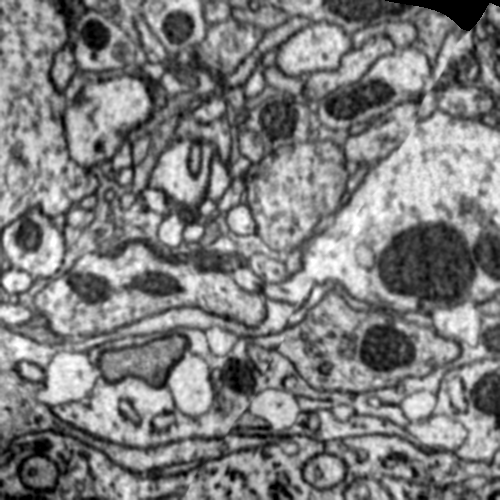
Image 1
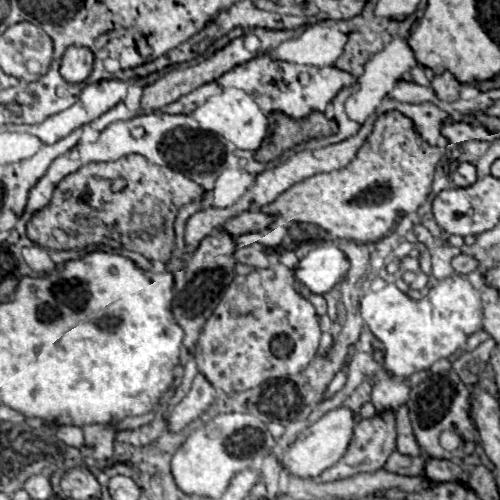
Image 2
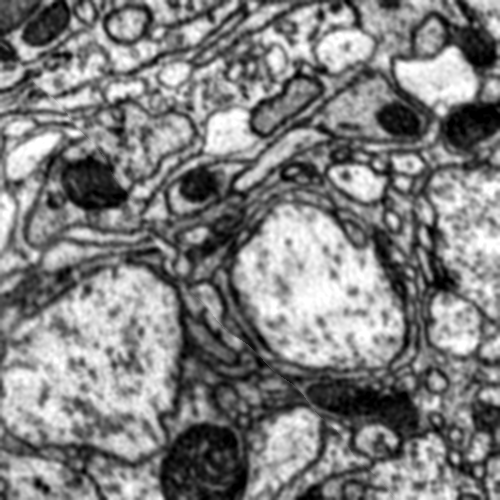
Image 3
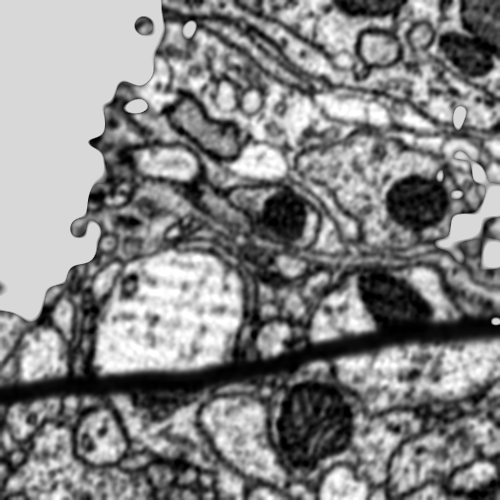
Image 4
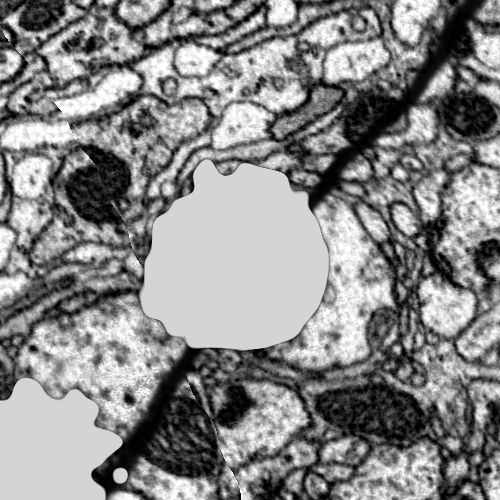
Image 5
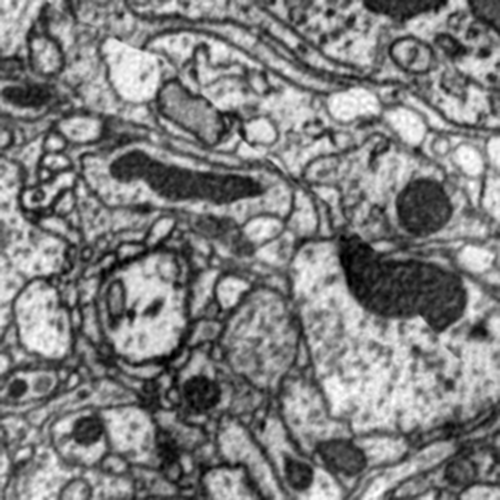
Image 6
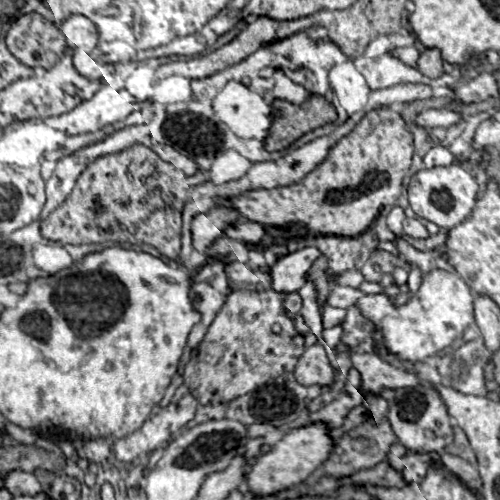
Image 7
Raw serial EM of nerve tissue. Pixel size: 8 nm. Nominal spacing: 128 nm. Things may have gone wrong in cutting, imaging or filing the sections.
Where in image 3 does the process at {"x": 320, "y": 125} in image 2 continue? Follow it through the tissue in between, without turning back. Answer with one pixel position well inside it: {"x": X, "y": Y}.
{"x": 302, "y": 90}

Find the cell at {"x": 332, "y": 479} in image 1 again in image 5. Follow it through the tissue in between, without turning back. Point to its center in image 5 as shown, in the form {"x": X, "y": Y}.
{"x": 140, "y": 7}

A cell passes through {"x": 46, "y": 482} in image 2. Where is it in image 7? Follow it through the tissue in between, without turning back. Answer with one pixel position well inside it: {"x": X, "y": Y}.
{"x": 19, "y": 483}

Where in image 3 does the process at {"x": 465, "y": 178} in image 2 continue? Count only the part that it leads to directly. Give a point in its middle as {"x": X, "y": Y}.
{"x": 411, "y": 164}

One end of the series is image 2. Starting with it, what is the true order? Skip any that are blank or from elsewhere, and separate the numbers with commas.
2, 7, 1, 6, 4, 3, 5

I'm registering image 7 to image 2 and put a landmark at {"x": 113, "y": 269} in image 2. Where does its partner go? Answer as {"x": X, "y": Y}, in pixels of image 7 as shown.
{"x": 134, "y": 273}

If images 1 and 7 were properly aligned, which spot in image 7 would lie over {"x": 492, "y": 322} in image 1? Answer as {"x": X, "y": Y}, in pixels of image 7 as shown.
{"x": 15, "y": 268}

